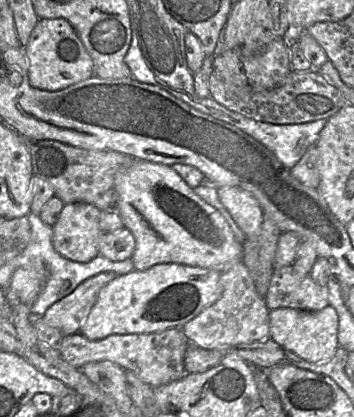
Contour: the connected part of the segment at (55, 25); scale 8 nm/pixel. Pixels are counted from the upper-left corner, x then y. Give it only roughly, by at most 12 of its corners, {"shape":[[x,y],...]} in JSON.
{"shape":[[63,18],[39,19],[24,52],[32,87],[56,91],[94,75]]}

